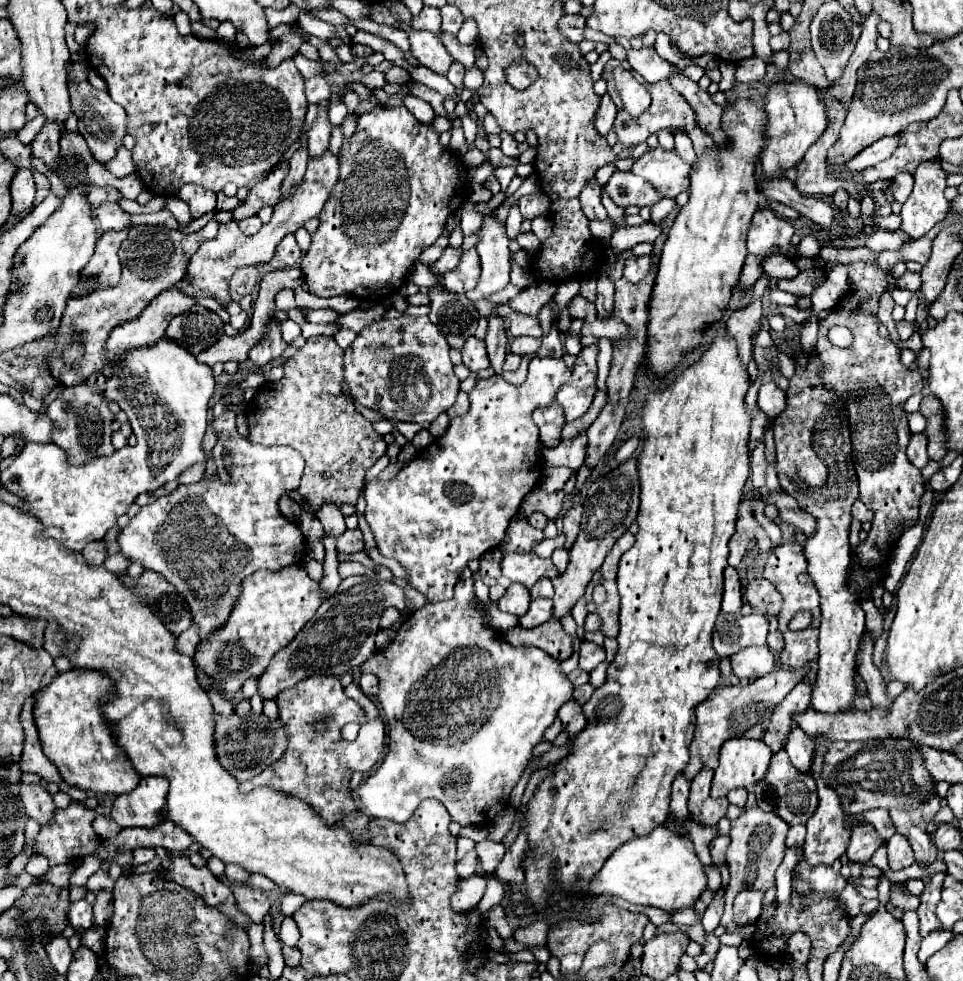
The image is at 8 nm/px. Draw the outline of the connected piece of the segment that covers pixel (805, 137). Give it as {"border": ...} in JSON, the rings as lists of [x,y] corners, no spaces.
{"border":[[[774,83],[764,95],[764,113],[766,113],[766,145],[762,149],[762,175],[764,177],[782,177],[790,167],[796,167],[808,147],[828,127],[828,115],[824,99],[820,99],[816,87],[806,83]]]}

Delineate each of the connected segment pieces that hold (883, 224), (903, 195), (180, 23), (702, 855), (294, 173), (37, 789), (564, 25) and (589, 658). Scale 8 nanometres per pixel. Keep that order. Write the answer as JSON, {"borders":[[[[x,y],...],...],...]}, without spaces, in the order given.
{"borders":[[[[892,213],[889,216],[876,216],[876,228],[894,231],[901,225],[900,215]]],[[[900,173],[900,175],[894,179],[894,183],[890,185],[890,189],[892,189],[892,193],[894,193],[894,199],[896,199],[898,203],[904,203],[912,193],[912,185],[914,185],[912,175],[908,175],[908,173],[902,175],[902,173]]],[[[178,11],[178,13],[174,15],[174,19],[176,19],[178,33],[180,33],[180,35],[190,35],[190,31],[192,31],[192,23],[190,23],[188,15],[186,15],[184,11]]],[[[688,817],[688,821],[684,823],[684,829],[686,829],[686,837],[694,843],[694,849],[696,849],[696,855],[698,859],[704,863],[704,865],[714,865],[712,857],[710,857],[710,851],[708,851],[708,843],[718,835],[714,827],[704,827],[704,825],[698,825],[696,821],[692,821],[692,817]]],[[[300,147],[292,159],[290,159],[290,173],[284,181],[284,187],[282,187],[282,195],[292,191],[292,183],[298,183],[302,177],[304,177],[304,171],[306,171],[306,163],[308,163],[308,149],[306,147]]],[[[20,783],[20,789],[22,789],[22,803],[26,809],[26,815],[32,817],[40,827],[44,827],[44,823],[52,819],[52,811],[56,811],[50,793],[42,789],[42,785]]],[[[564,15],[560,19],[560,31],[572,43],[580,43],[584,39],[584,29],[586,29],[586,19],[582,15]]],[[[588,641],[580,643],[580,667],[584,671],[596,669],[604,659],[606,659],[606,655],[604,655],[602,645],[594,645],[594,643],[588,643]]]]}

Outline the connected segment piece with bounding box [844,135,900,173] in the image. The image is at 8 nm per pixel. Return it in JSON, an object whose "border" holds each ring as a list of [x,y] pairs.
{"border":[[[896,135],[896,137],[886,137],[886,139],[880,139],[878,143],[872,143],[872,145],[870,145],[870,147],[866,147],[862,153],[858,153],[854,159],[850,159],[848,163],[844,163],[846,171],[850,171],[850,173],[864,171],[866,167],[876,165],[878,161],[888,159],[888,157],[894,153],[894,149],[896,149],[898,141],[900,141],[900,137]]]}

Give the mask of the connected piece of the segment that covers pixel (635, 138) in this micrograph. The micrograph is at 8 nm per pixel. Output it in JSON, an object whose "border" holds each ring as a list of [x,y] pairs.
{"border":[[[604,69],[604,77],[606,77],[606,81],[608,81],[608,93],[610,93],[610,97],[614,99],[616,107],[618,107],[618,117],[616,117],[616,123],[614,123],[616,133],[618,133],[618,141],[620,141],[626,149],[644,143],[644,141],[648,139],[648,135],[664,129],[664,127],[676,127],[676,129],[678,129],[678,127],[684,127],[686,133],[690,135],[690,139],[692,139],[694,149],[696,149],[698,155],[704,155],[704,151],[708,151],[708,147],[716,145],[716,143],[712,143],[712,139],[710,139],[704,131],[700,131],[700,129],[696,127],[692,107],[688,105],[688,101],[686,101],[678,91],[672,89],[670,81],[658,81],[658,83],[654,83],[654,85],[648,85],[648,91],[650,91],[650,95],[652,95],[652,105],[648,107],[648,111],[644,111],[644,115],[632,119],[632,115],[628,115],[628,111],[624,111],[624,107],[622,107],[622,103],[620,103],[620,95],[618,95],[618,91],[616,91],[616,87],[614,87],[614,79],[612,79],[612,73],[608,73],[608,69]]]}

